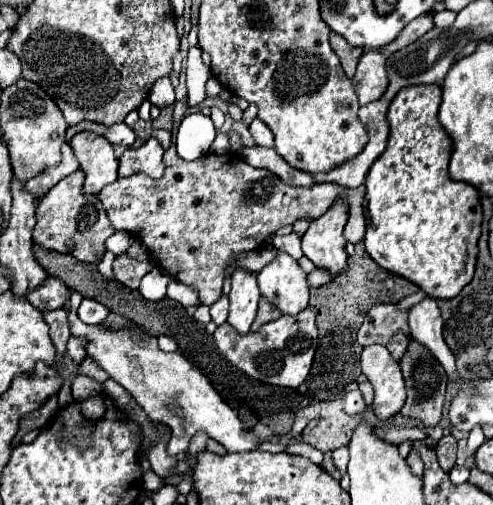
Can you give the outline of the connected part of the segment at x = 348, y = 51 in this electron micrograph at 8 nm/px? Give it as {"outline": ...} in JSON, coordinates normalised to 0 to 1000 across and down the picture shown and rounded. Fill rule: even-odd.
{"outline":[[[671,63],[667,83],[671,83],[671,95],[680,99],[680,107],[684,107],[688,119],[692,119],[692,131],[696,131],[700,147],[712,154],[712,150],[720,147],[720,131],[724,131],[728,111],[736,107],[736,99],[732,99],[732,95],[716,95],[712,87],[704,87],[700,75],[692,75],[692,71],[680,67],[680,63]]]}

